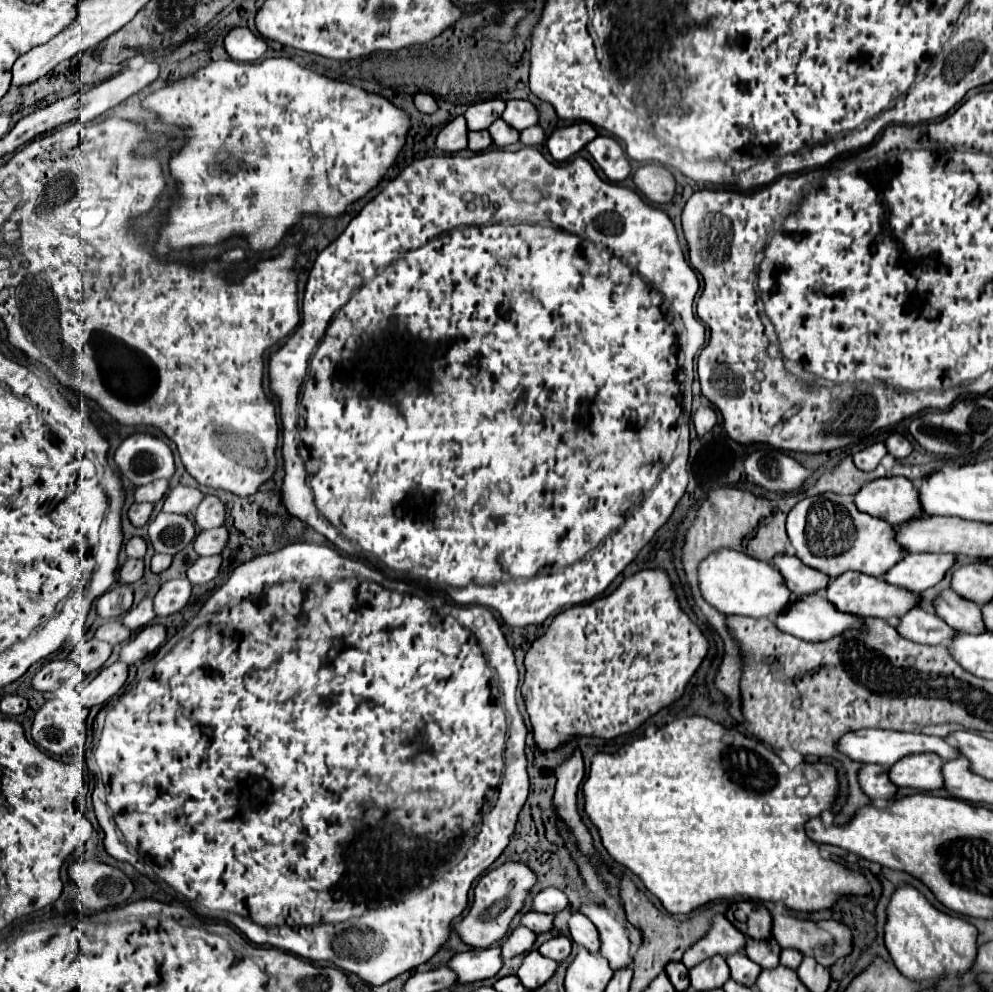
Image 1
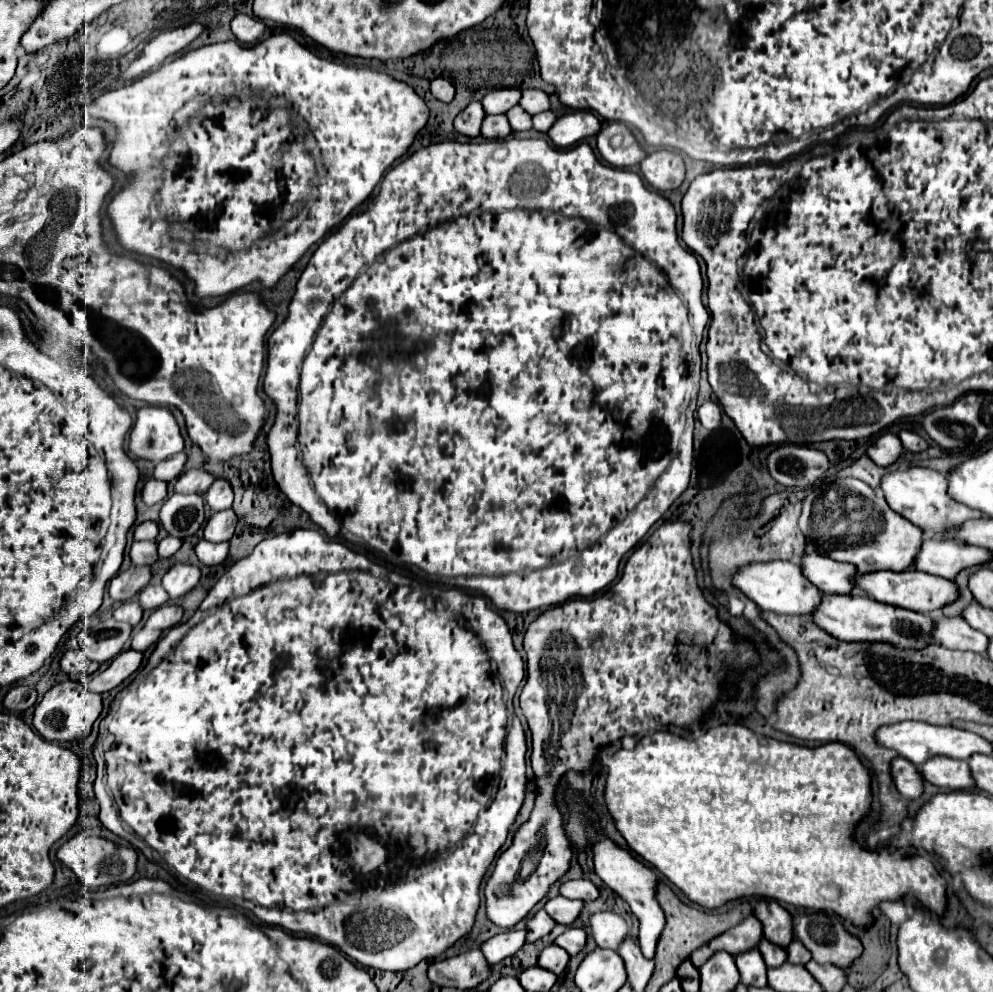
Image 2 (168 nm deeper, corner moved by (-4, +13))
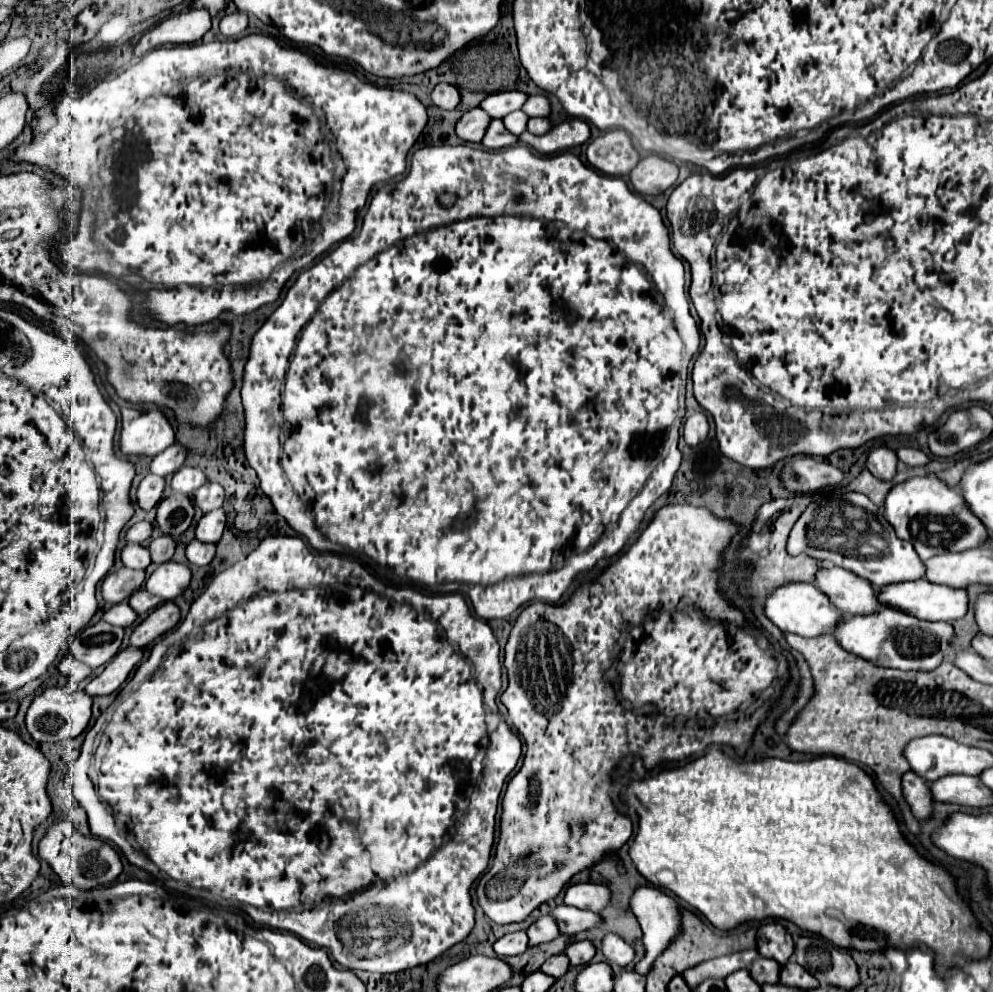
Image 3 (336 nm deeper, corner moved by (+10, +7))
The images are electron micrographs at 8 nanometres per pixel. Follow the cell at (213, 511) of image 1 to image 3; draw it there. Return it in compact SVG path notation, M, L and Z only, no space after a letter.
M206 482L204 486L200 486L196 490L194 502L204 514L212 512L212 510L220 508L222 502L224 502L224 488L220 484L216 484L216 482Z

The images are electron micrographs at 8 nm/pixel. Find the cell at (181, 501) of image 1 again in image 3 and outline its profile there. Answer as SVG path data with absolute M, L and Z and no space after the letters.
M180 468L174 476L172 476L172 482L170 482L170 488L172 492L180 492L180 494L194 494L194 490L198 490L202 484L206 482L206 476L202 470L198 468Z

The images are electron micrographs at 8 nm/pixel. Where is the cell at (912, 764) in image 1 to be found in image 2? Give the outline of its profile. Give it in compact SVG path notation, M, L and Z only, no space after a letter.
M934 756L924 764L922 770L924 780L928 780L934 786L946 788L946 790L970 790L976 788L968 762L964 760L952 760L946 756Z

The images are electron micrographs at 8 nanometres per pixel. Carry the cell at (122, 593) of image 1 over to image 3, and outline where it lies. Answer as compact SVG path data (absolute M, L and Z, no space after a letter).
M120 568L116 572L110 572L102 586L102 598L110 604L124 602L130 594L134 594L140 586L144 584L144 570L130 570L130 568Z

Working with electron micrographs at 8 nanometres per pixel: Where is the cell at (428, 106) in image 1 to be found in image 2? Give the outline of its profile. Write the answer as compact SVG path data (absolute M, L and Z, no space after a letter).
M436 78L430 82L430 90L432 90L432 96L442 100L442 102L452 102L454 100L454 94L456 94L456 88L450 80L446 78Z

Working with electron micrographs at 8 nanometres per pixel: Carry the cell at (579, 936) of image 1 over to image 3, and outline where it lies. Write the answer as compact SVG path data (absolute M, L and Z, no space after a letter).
M608 932L602 938L602 954L608 962L614 962L618 966L628 966L634 960L634 950L630 944L626 944L618 934Z

